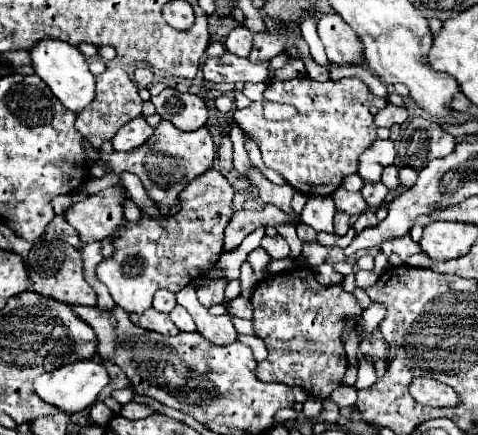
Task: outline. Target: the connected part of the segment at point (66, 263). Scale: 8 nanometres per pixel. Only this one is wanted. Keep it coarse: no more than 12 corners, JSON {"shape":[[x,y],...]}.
{"shape":[[46,241],[28,259],[32,291],[96,305],[80,251]]}

